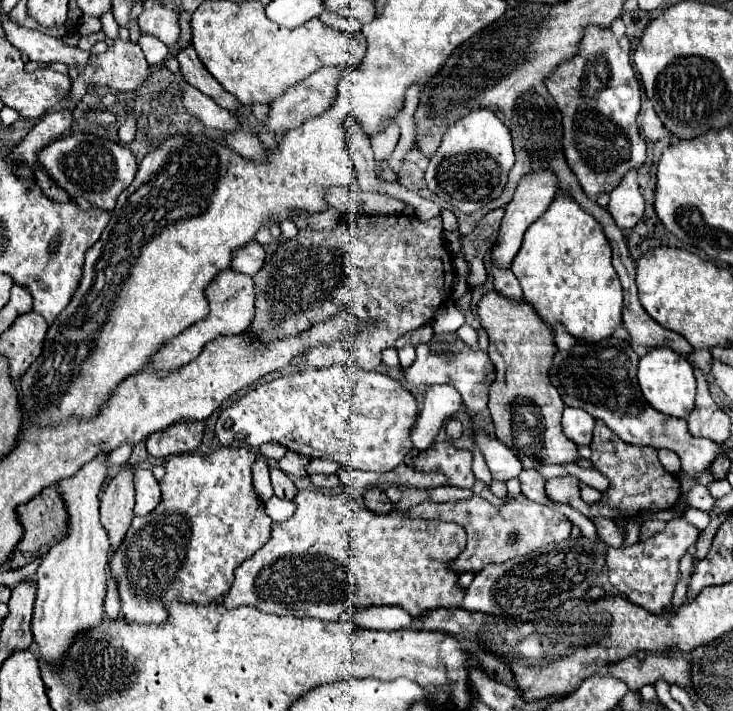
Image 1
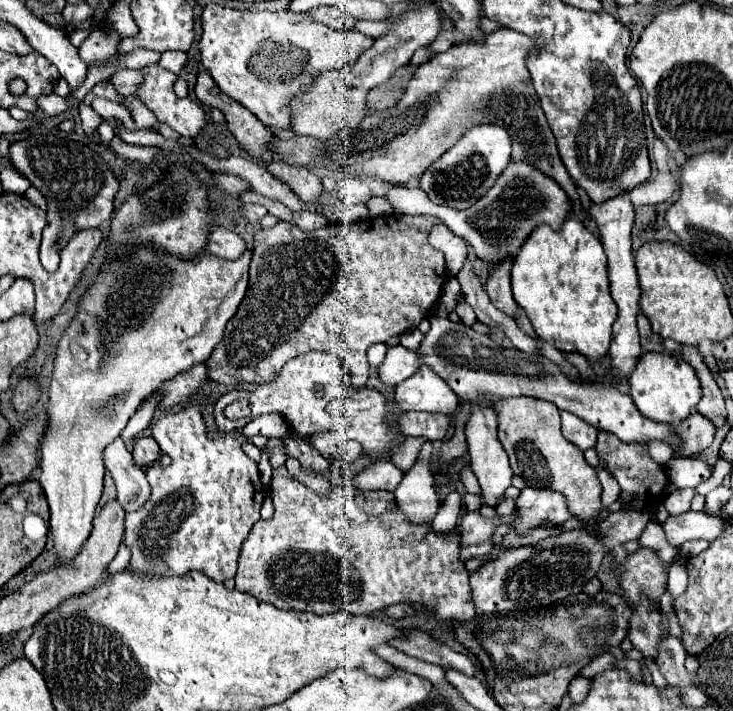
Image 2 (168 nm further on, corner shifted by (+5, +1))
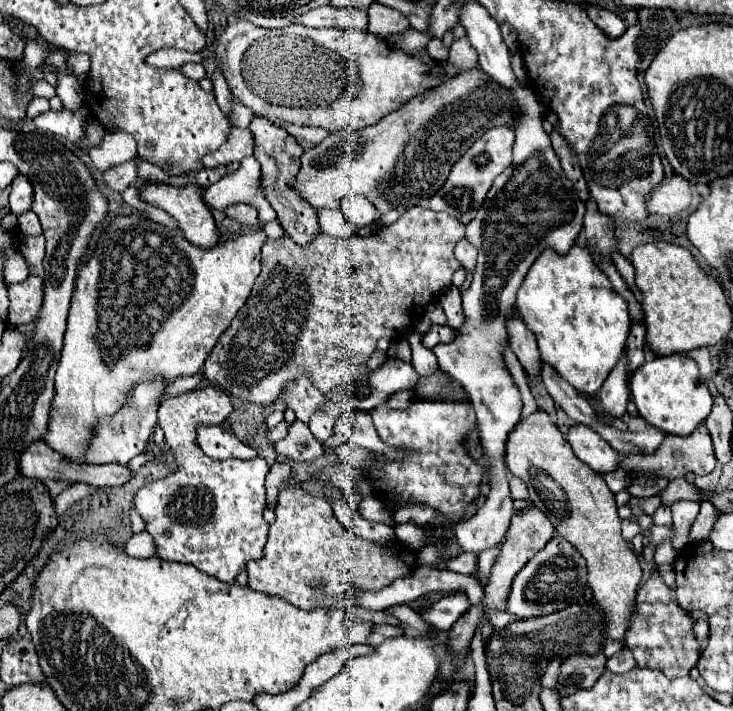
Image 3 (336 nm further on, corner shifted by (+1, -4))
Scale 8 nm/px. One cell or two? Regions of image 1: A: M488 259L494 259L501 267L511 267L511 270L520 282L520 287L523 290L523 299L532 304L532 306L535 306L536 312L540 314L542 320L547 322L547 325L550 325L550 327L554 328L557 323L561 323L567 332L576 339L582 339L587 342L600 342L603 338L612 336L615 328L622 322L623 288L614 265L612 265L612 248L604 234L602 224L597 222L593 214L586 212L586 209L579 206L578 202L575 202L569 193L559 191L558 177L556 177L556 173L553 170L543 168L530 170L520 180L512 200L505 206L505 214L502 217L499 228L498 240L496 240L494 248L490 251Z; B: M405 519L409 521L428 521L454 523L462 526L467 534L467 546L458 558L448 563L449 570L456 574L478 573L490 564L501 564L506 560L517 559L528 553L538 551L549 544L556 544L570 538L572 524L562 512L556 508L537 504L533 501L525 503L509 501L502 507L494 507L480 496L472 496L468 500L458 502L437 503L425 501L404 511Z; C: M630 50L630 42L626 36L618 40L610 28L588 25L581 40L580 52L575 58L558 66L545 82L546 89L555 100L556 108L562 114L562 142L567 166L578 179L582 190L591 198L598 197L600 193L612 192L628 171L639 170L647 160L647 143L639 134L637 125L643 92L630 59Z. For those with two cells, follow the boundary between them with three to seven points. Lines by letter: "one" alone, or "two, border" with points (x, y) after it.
A: two, border (559, 191), (546, 209), (523, 233), (520, 246), (511, 260), (511, 266)
B: one
C: one

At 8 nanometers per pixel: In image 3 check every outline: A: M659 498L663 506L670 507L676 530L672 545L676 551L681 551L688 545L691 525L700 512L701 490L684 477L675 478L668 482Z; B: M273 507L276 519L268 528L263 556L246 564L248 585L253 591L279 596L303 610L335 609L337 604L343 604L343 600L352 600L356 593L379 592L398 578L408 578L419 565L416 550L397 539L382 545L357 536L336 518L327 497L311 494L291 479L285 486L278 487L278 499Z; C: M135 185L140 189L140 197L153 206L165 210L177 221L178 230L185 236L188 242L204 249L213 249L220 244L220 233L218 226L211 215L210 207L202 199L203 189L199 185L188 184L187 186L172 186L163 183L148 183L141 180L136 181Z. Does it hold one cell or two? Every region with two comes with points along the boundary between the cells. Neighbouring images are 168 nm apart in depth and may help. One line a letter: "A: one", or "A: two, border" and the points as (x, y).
A: two, border (699, 501), (678, 500), (670, 507)
B: one
C: one

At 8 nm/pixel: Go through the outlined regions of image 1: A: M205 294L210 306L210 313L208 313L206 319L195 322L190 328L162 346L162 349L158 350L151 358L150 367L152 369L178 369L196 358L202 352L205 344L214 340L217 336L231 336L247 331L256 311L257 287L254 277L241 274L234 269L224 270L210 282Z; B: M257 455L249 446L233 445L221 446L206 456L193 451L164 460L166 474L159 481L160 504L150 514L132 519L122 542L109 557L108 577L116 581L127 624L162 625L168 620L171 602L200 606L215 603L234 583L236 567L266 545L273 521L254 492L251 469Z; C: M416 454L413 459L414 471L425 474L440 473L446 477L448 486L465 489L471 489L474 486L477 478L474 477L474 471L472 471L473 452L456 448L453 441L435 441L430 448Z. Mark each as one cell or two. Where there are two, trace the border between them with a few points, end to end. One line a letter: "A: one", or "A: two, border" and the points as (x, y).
A: one
B: one
C: one

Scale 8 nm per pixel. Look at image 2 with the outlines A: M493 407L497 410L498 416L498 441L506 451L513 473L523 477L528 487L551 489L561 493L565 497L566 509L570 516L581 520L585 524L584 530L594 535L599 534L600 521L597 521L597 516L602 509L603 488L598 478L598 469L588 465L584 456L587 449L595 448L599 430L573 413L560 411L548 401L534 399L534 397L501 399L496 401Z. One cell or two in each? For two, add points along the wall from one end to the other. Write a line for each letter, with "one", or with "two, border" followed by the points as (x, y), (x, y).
A: two, border (560, 411), (559, 420), (562, 435), (584, 451)

